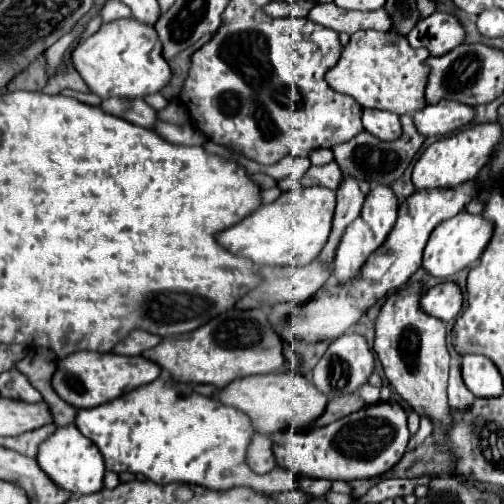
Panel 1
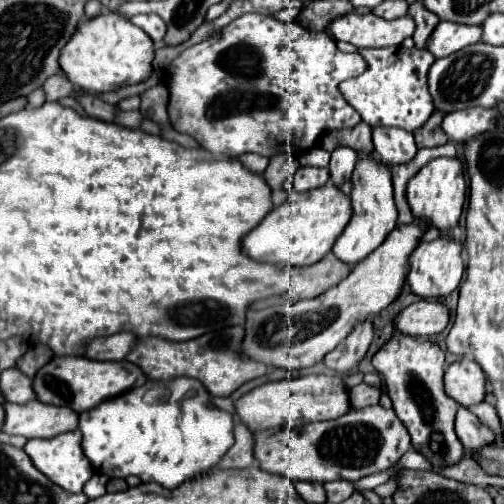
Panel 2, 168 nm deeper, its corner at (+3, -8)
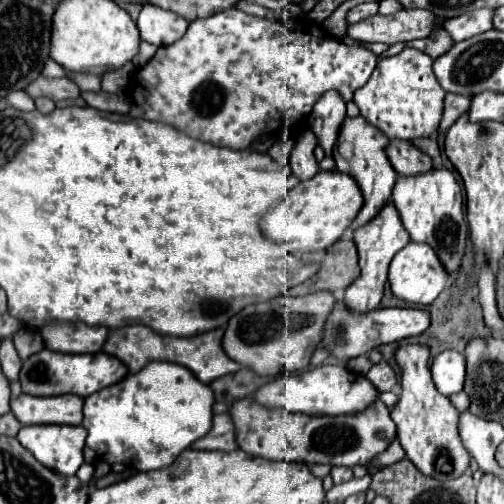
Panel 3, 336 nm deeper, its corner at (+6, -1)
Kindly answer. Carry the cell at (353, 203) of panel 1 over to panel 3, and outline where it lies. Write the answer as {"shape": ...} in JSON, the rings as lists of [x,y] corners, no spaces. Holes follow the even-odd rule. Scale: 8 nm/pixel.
{"shape":[[[326,93],[312,109],[308,123],[310,129],[316,133],[320,147],[324,149],[326,157],[332,157],[334,143],[340,135],[340,127],[346,119],[346,103],[336,97],[336,93]]]}

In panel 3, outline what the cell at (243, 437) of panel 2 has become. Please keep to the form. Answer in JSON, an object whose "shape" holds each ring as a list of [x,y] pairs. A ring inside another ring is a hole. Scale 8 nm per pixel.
{"shape":[[[228,413],[216,415],[214,423],[212,423],[212,433],[208,433],[208,437],[196,441],[196,445],[192,445],[192,447],[202,449],[202,451],[234,451],[234,449],[238,449],[232,417]]]}

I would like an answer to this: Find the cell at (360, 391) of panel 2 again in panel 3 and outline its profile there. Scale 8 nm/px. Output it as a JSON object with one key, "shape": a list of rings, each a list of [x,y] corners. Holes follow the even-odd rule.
{"shape":[[[380,361],[378,365],[374,365],[368,373],[366,379],[372,381],[372,385],[376,385],[376,391],[392,391],[396,389],[396,375],[392,371],[392,367],[386,361]]]}

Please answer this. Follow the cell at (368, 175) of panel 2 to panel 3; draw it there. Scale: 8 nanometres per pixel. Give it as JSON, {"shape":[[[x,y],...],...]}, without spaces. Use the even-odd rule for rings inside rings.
{"shape":[[[346,117],[344,119],[340,137],[334,145],[334,161],[336,161],[338,171],[350,175],[358,183],[362,197],[364,197],[364,205],[362,205],[360,213],[348,227],[350,233],[354,233],[362,225],[370,223],[380,213],[380,209],[388,203],[388,199],[392,195],[392,185],[396,183],[396,171],[392,169],[392,165],[384,153],[386,143],[388,143],[388,137],[384,133],[380,133],[380,129],[376,129],[368,121],[364,121],[364,117],[354,117],[354,119]]]}

